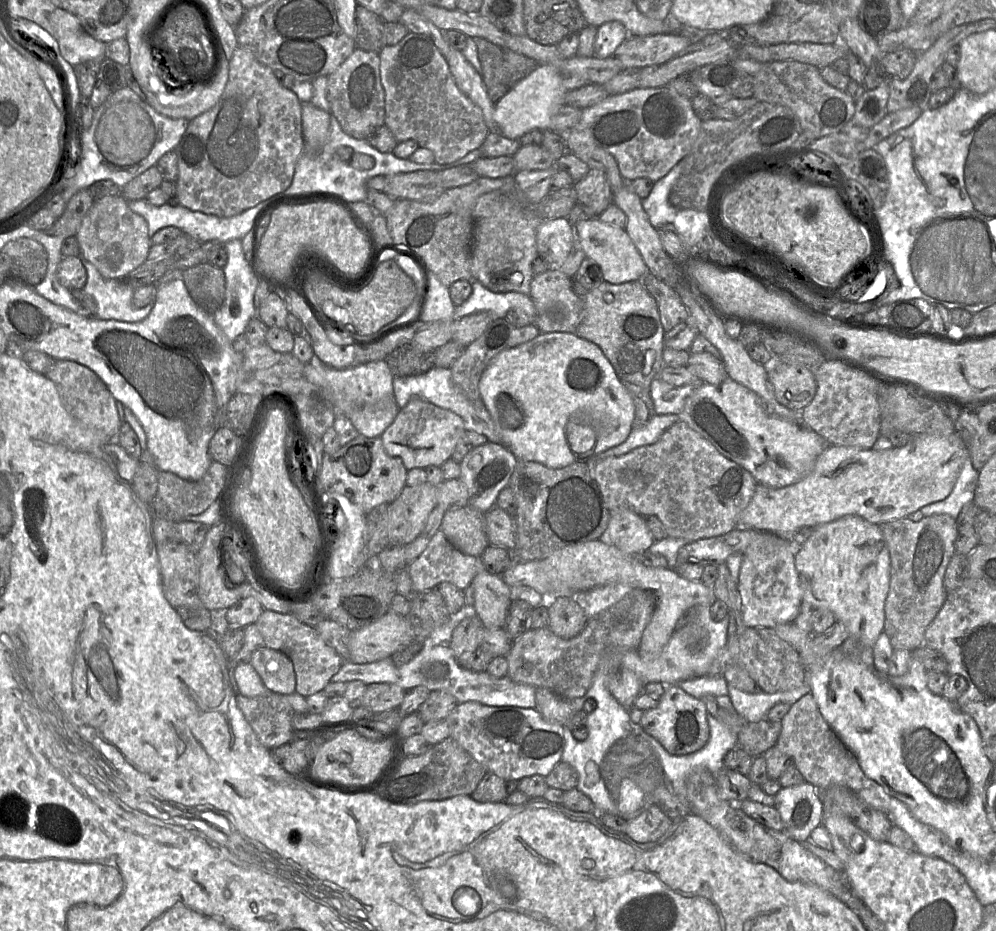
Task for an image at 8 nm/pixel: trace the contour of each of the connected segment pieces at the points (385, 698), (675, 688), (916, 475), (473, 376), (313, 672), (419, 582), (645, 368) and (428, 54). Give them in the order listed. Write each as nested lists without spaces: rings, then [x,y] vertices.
[[[373,683],[367,685],[362,699],[362,706],[373,713],[397,709],[405,695],[406,691],[396,684]]]
[[[678,684],[667,685],[656,707],[643,711],[640,726],[672,755],[685,755],[702,748],[709,739],[707,709],[702,699],[682,690]]]
[[[957,431],[949,436],[912,434],[905,446],[886,450],[828,446],[817,457],[812,471],[797,483],[777,489],[757,484],[752,499],[739,515],[736,529],[755,529],[791,539],[802,529],[812,529],[847,515],[859,516],[877,525],[907,518],[951,493],[967,456],[967,446]]]
[[[506,318],[494,319],[483,334],[465,348],[461,357],[450,368],[454,385],[472,402],[482,400],[479,391],[479,382],[490,362],[503,350],[529,342],[539,334],[540,331],[534,324],[516,327],[510,324]]]
[[[264,610],[255,624],[266,647],[281,651],[291,659],[296,675],[295,692],[305,698],[323,691],[344,663],[337,651],[322,640],[315,627],[300,622],[292,613]]]
[[[441,529],[434,534],[419,557],[407,565],[415,593],[434,590],[442,582],[452,583],[464,591],[472,583],[480,568],[481,557],[462,553],[450,543]]]
[[[603,280],[582,299],[581,321],[575,333],[601,348],[622,382],[648,389],[665,366],[662,358],[665,331],[654,297],[642,281],[612,284]]]
[[[408,32],[398,44],[384,45],[378,53],[381,83],[385,93],[384,125],[398,142],[416,141],[419,147],[433,152],[434,162],[443,165],[457,161],[481,147],[490,131],[482,111],[458,88],[445,57],[427,36]]]

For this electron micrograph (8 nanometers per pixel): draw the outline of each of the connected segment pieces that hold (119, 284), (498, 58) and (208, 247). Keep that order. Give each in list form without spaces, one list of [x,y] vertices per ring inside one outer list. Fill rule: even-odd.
[[[81,252],[79,257],[87,271],[83,290],[96,302],[96,319],[133,323],[140,322],[149,315],[154,302],[142,308],[135,308],[132,304],[134,287],[126,279],[106,279]]]
[[[476,38],[483,82],[496,103],[538,65],[536,61],[486,39]]]
[[[219,241],[202,243],[204,262],[183,271],[183,281],[189,295],[210,315],[221,307],[225,298],[226,279],[223,269],[211,264],[223,244]]]

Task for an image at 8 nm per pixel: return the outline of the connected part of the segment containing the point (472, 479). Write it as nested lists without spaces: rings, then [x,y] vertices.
[[[487,442],[469,452],[462,462],[459,479],[465,484],[469,493],[469,505],[482,513],[487,513],[495,505],[499,493],[509,486],[519,460],[503,444]]]

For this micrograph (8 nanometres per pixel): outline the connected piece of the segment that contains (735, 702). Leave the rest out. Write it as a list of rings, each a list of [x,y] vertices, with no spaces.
[[[804,683],[802,686],[776,693],[747,693],[727,685],[728,697],[735,711],[745,723],[753,723],[766,718],[767,711],[777,703],[793,704],[802,696],[810,693],[810,685]]]

